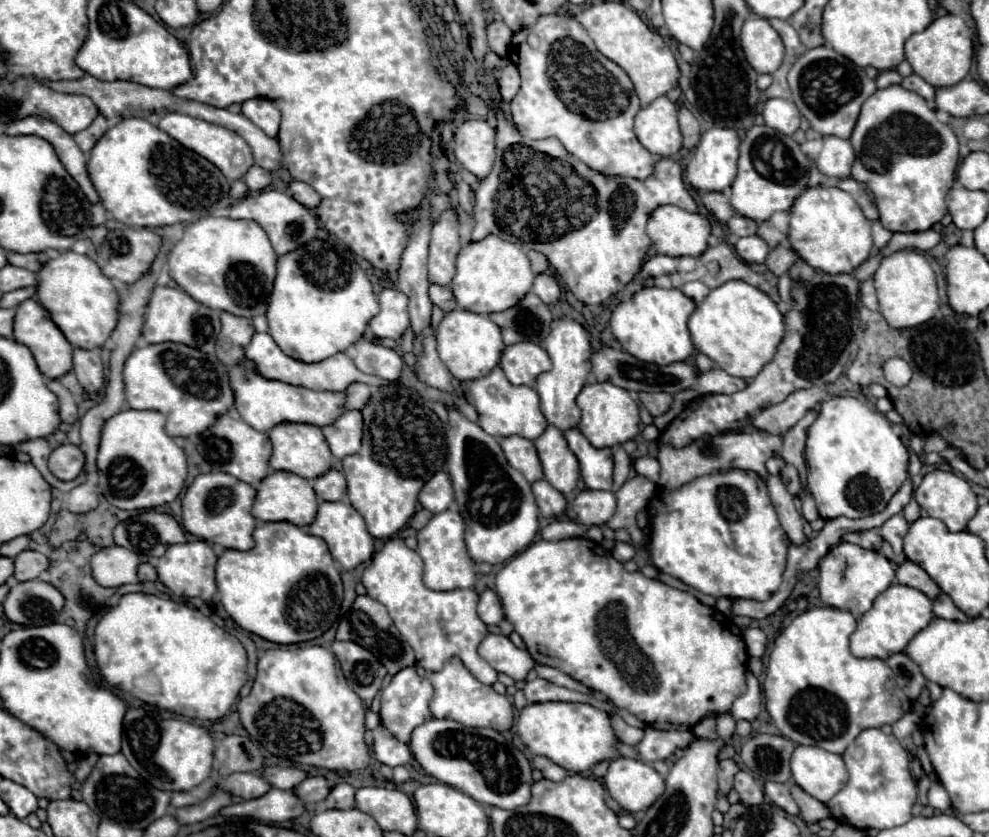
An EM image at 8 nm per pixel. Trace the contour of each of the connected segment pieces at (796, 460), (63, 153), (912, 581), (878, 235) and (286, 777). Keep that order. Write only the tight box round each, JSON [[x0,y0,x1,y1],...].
[[781,410,817,480],[5,116,99,204],[895,560,939,600],[869,222,893,258],[263,766,307,790]]

